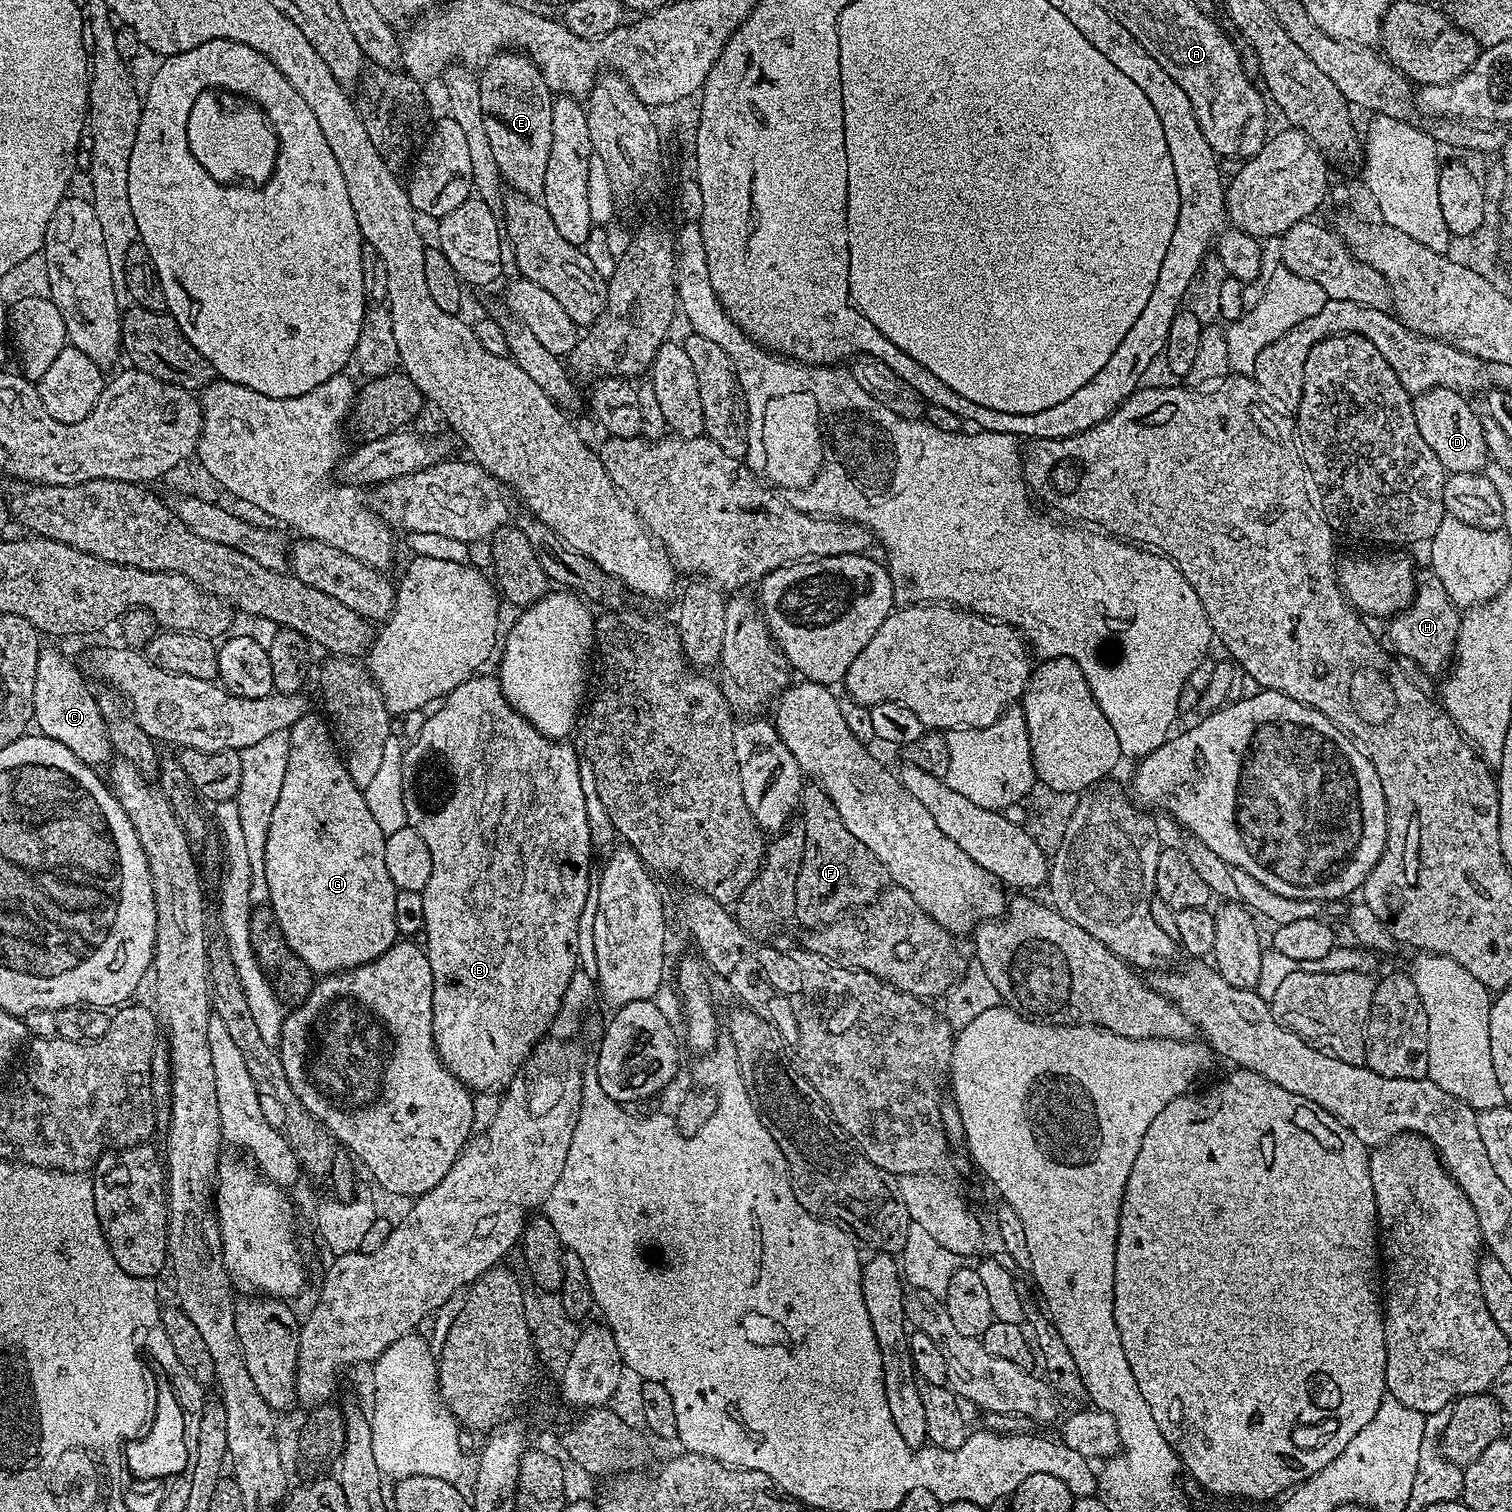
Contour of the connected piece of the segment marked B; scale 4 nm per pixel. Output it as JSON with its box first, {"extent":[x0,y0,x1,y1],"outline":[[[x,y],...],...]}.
{"extent":[402,674,594,1093],"outline":[[[477,674],[471,680],[465,682],[462,686],[457,688],[444,697],[440,708],[424,725],[420,728],[420,733],[416,736],[416,741],[412,745],[407,745],[404,748],[404,765],[402,766],[402,782],[404,783],[404,801],[406,802],[406,818],[408,819],[408,827],[413,828],[418,834],[422,834],[422,842],[426,842],[426,846],[430,850],[430,862],[432,869],[430,870],[430,882],[426,882],[422,893],[420,908],[424,911],[424,936],[428,939],[426,943],[426,951],[428,954],[428,961],[430,962],[430,970],[434,974],[434,1042],[438,1054],[442,1058],[442,1062],[452,1071],[457,1080],[470,1090],[476,1092],[494,1092],[499,1093],[501,1090],[507,1088],[511,1080],[516,1077],[518,1070],[528,1060],[533,1050],[536,1049],[537,1044],[549,1035],[550,1029],[556,1023],[556,1015],[562,1006],[562,994],[566,994],[566,986],[570,986],[570,978],[578,971],[578,961],[580,955],[578,954],[578,918],[582,918],[582,906],[586,906],[586,894],[594,887],[594,868],[592,872],[592,855],[594,849],[592,847],[592,839],[590,838],[590,822],[586,822],[586,798],[582,794],[582,778],[580,777],[580,761],[581,757],[571,748],[570,743],[561,740],[552,740],[550,737],[543,736],[542,733],[536,729],[530,721],[522,714],[512,708],[510,702],[503,696],[500,691],[500,681],[495,675],[484,676],[485,674]]]}

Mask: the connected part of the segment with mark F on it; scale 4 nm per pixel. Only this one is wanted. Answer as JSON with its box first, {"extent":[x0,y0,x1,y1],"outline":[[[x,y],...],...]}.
{"extent":[796,782,890,927],"outline":[[[812,782],[803,789],[798,812],[804,815],[804,853],[796,879],[800,917],[810,924],[821,923],[826,927],[849,910],[859,910],[879,900],[881,892],[890,884],[886,866],[846,830],[846,822],[842,822],[838,810],[834,810],[834,802],[830,802],[819,784]]]}

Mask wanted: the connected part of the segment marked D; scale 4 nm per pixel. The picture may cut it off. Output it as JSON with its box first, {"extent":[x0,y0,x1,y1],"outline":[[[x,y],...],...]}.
{"extent":[1412,388,1490,474],"outline":[[[1435,388],[1429,392],[1419,393],[1413,399],[1412,405],[1414,406],[1414,422],[1418,422],[1418,430],[1422,434],[1423,440],[1426,442],[1426,446],[1430,446],[1430,450],[1434,450],[1434,454],[1438,457],[1438,462],[1442,462],[1445,473],[1451,474],[1457,472],[1458,474],[1470,474],[1471,472],[1484,472],[1486,466],[1484,463],[1489,463],[1490,457],[1488,455],[1488,447],[1486,446],[1486,438],[1484,437],[1484,431],[1482,430],[1482,419],[1479,415],[1476,416],[1474,409],[1468,405],[1469,397],[1463,392],[1455,392],[1454,390],[1446,390],[1445,388]]]}

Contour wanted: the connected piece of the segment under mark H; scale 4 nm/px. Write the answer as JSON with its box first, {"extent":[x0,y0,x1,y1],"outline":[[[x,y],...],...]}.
{"extent":[1387,567,1461,676],"outline":[[[1421,567],[1416,573],[1416,593],[1412,604],[1387,621],[1388,636],[1393,644],[1391,647],[1397,653],[1400,651],[1399,655],[1405,661],[1408,659],[1410,663],[1417,664],[1422,671],[1432,676],[1438,675],[1440,671],[1443,673],[1456,655],[1461,615],[1461,609],[1457,608],[1450,594],[1446,594],[1446,586],[1442,586],[1438,574],[1434,574],[1431,567]]]}

